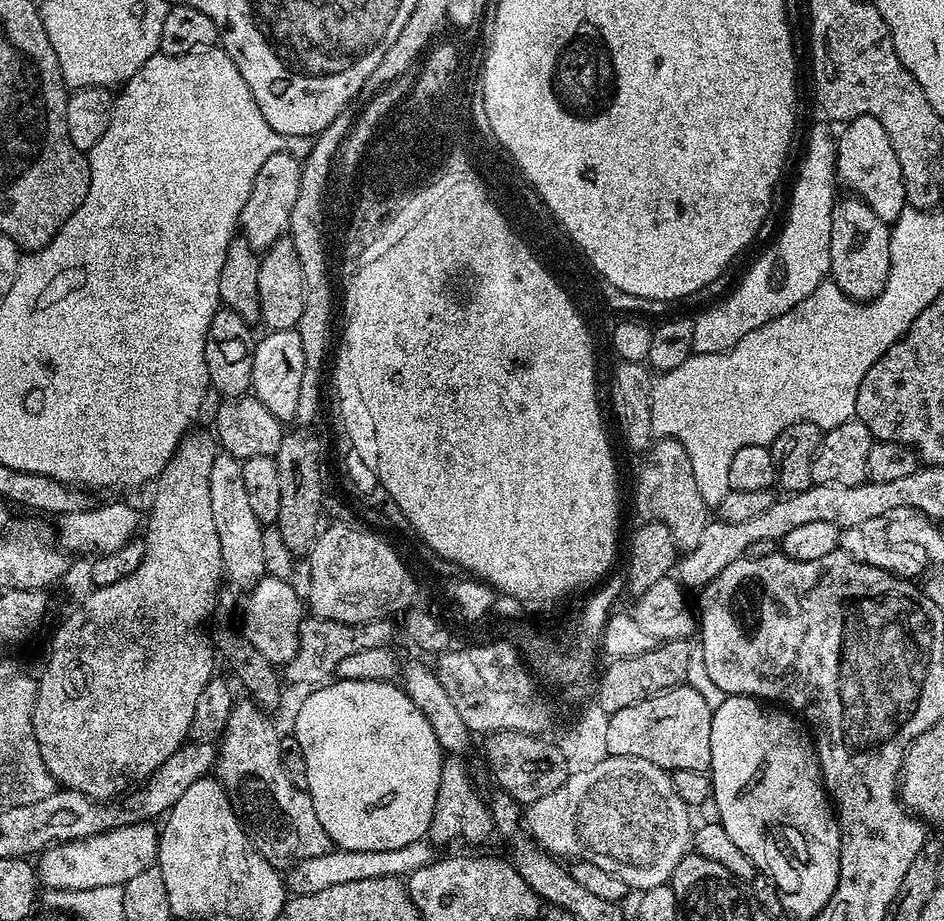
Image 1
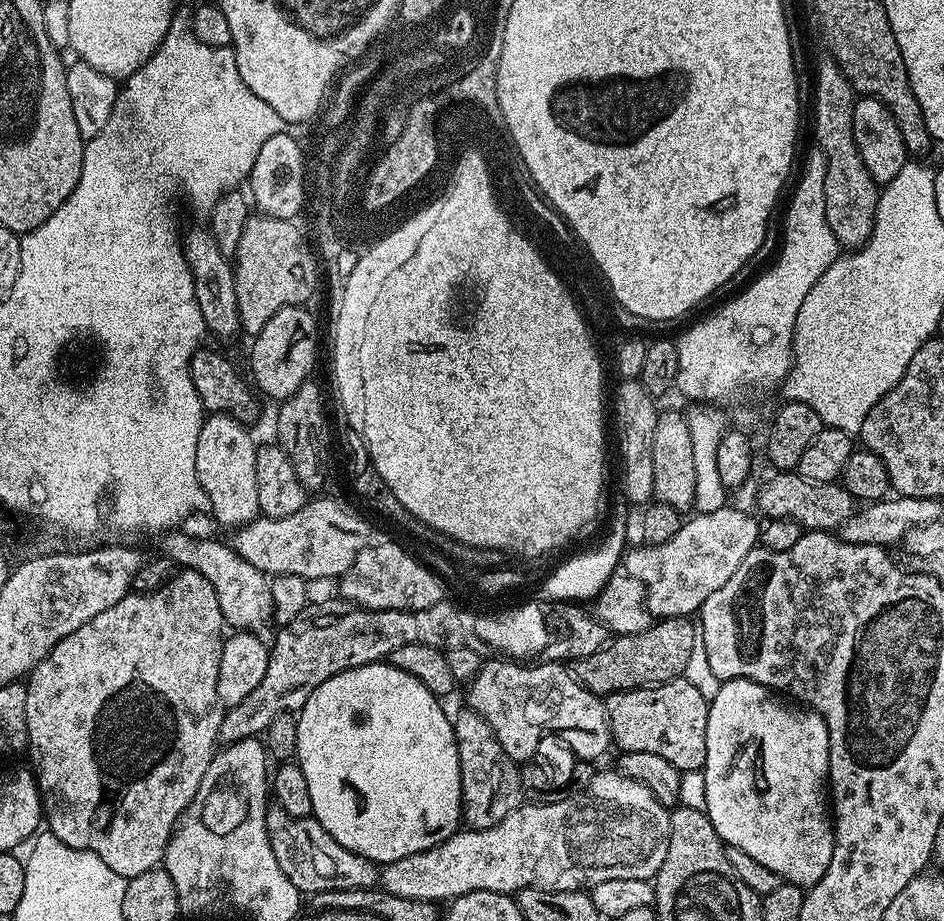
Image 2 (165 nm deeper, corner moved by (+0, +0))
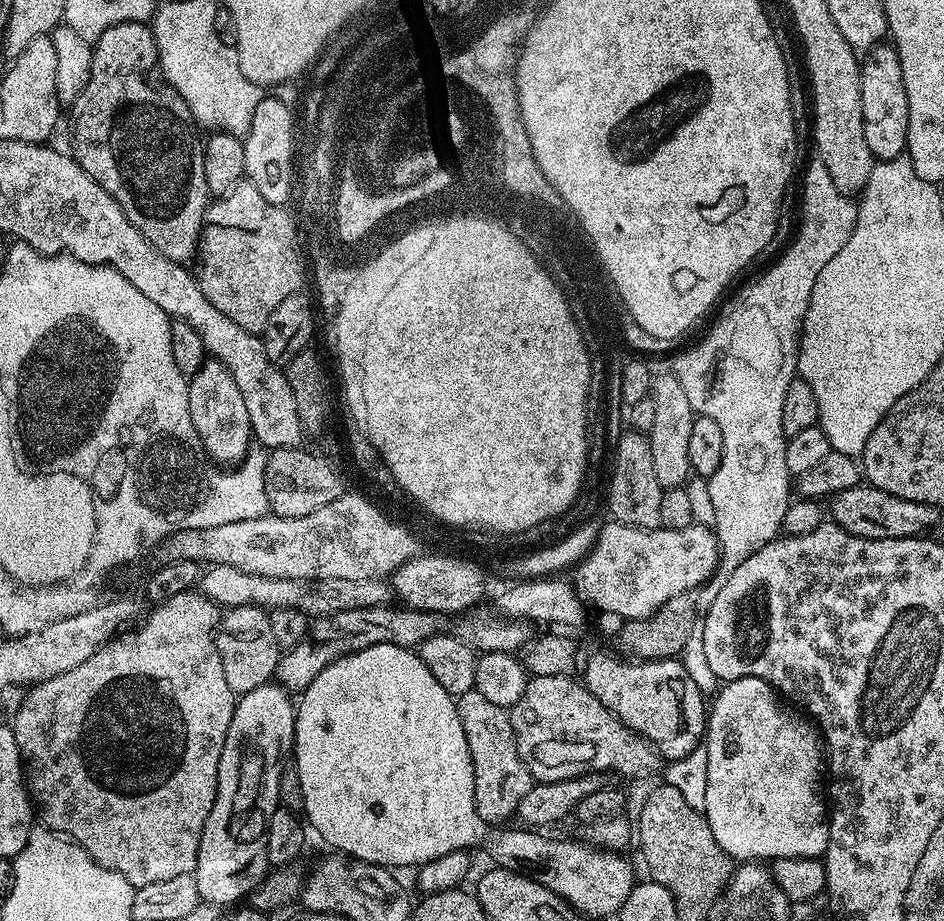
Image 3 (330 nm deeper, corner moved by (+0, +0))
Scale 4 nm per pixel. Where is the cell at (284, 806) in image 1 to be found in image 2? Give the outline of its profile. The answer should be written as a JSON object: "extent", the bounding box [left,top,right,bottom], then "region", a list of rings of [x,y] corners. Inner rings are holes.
{"extent":[266,807,378,894],"region":[[[269,807],[266,814],[266,830],[270,838],[270,850],[282,866],[282,874],[294,882],[302,894],[325,892],[326,890],[354,890],[374,888],[378,884],[378,868],[372,861],[346,850],[312,816],[295,820],[286,810]]]}

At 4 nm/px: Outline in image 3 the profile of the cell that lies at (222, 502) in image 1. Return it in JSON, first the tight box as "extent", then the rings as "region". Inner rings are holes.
{"extent":[188,358,253,466],"region":[[[213,358],[205,359],[204,364],[188,380],[188,401],[190,418],[194,418],[194,430],[202,438],[202,446],[209,456],[220,466],[236,466],[248,452],[248,443],[253,443],[250,414],[246,414],[246,402],[230,378],[230,370],[222,362]]]}

